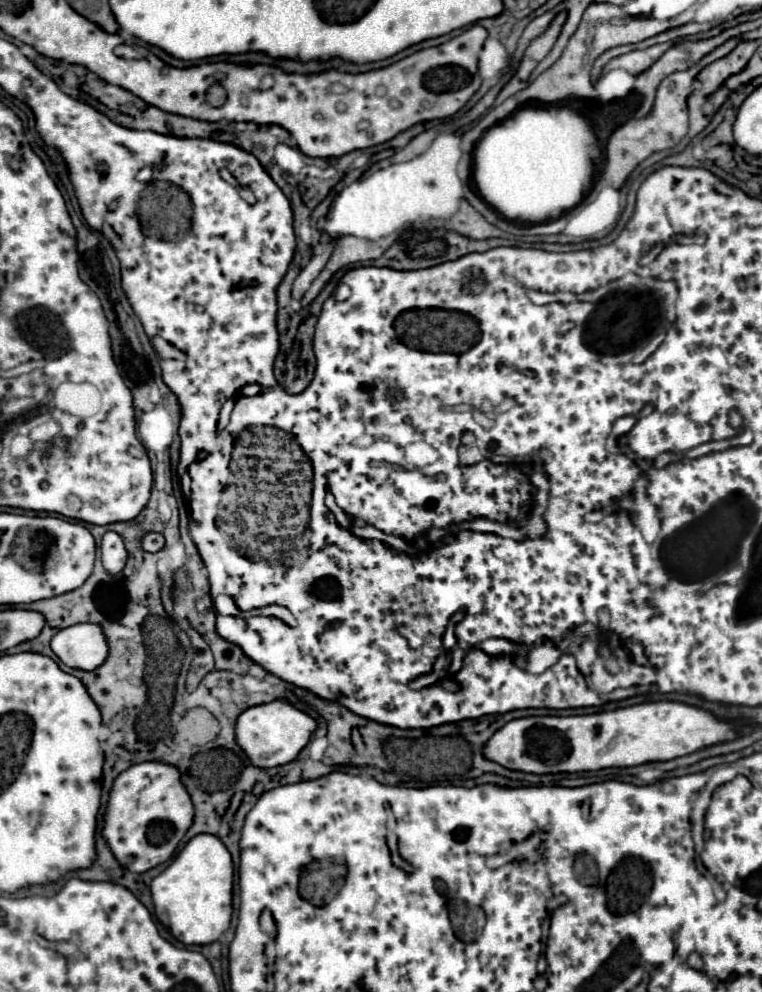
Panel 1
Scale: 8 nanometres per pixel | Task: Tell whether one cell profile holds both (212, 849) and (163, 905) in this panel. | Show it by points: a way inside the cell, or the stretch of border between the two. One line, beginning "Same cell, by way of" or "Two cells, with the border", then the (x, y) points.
Same cell, by way of (190, 873)

